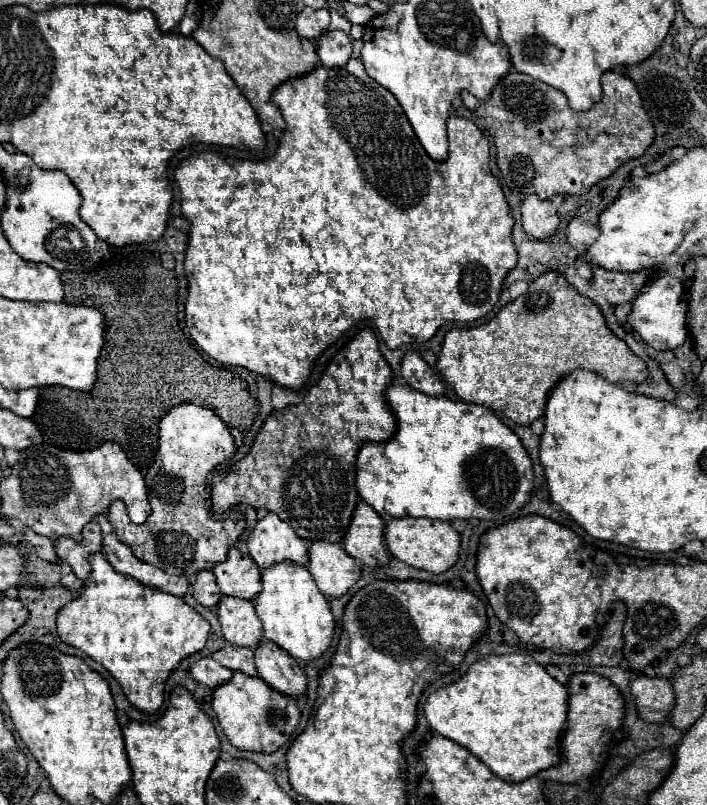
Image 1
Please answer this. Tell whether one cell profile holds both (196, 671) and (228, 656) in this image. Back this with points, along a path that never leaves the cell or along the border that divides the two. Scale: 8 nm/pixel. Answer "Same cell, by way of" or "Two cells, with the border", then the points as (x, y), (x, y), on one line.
Two cells, with the border (212, 657), (213, 659), (215, 659), (217, 663), (219, 663), (219, 665), (222, 665), (223, 667), (226, 667), (228, 670), (234, 672)

